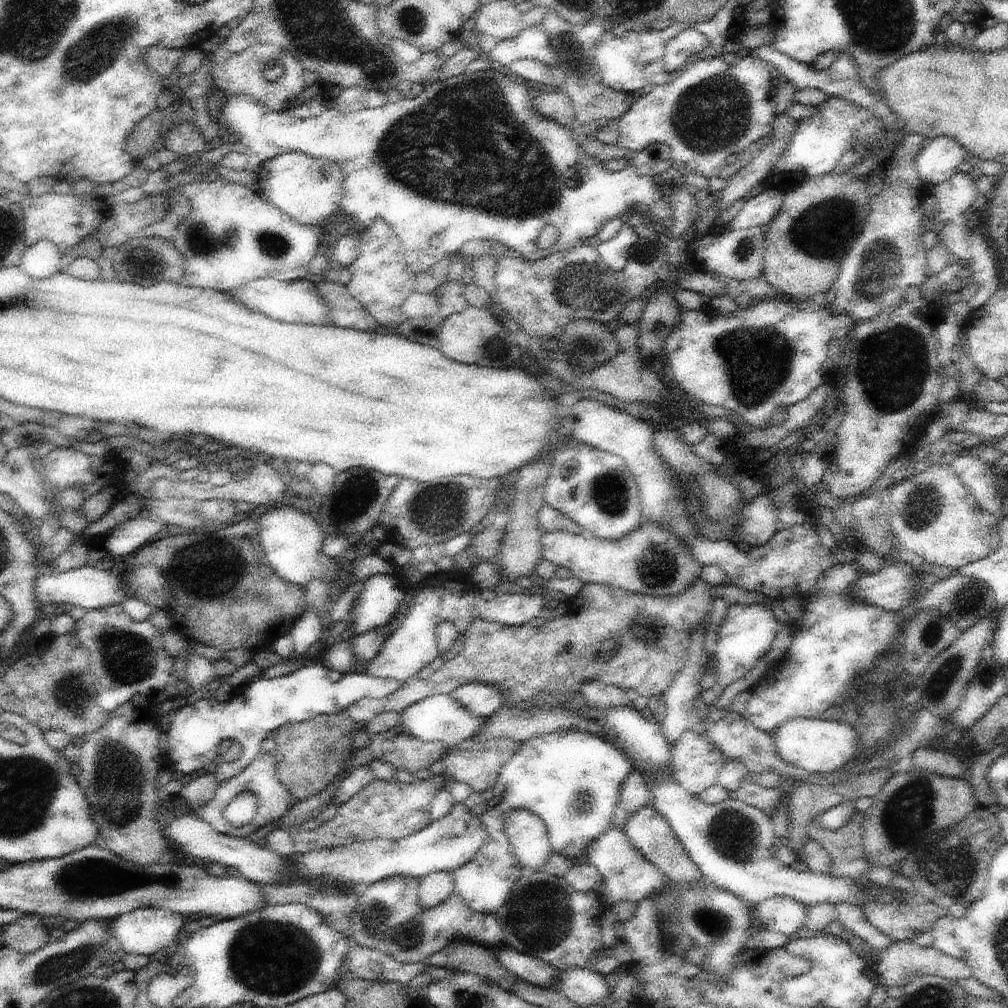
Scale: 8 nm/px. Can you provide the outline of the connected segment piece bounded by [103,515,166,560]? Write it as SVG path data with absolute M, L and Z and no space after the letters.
M143 515L124 521L103 536L104 547L113 559L122 558L158 536L162 526L166 525L160 519Z

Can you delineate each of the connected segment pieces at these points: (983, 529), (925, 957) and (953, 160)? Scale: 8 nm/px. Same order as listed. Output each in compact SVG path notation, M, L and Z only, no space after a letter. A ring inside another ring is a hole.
M944 460L930 463L924 472L896 483L888 496L887 505L892 533L900 540L902 548L916 552L927 563L954 570L996 552L1001 540L1001 532L998 518L984 508L980 508L980 504L970 494L970 490L960 480L960 476L954 472L952 465L945 463Z
M911 939L907 941L894 941L886 950L881 961L875 965L880 978L880 985L889 989L893 986L903 986L912 982L918 975L936 975L948 979L962 979L972 977L972 968L958 958L954 958L946 952L934 946L922 947Z
M937 136L917 153L915 165L923 182L934 187L952 178L966 156L967 150L958 140L949 136Z

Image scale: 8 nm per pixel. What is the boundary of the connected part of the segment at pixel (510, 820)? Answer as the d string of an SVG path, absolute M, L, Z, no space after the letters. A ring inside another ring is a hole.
M518 808L506 812L501 823L520 867L542 871L553 853L545 822L533 812Z

